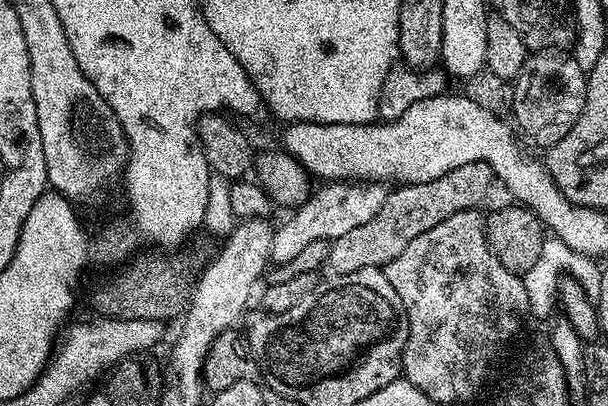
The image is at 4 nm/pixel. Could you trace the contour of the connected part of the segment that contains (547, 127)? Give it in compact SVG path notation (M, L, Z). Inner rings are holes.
M557 48L529 53L522 64L520 74L512 87L513 106L511 113L516 116L515 125L528 138L533 138L541 148L558 144L578 120L586 104L586 84L588 75L585 67L580 67L576 58Z

